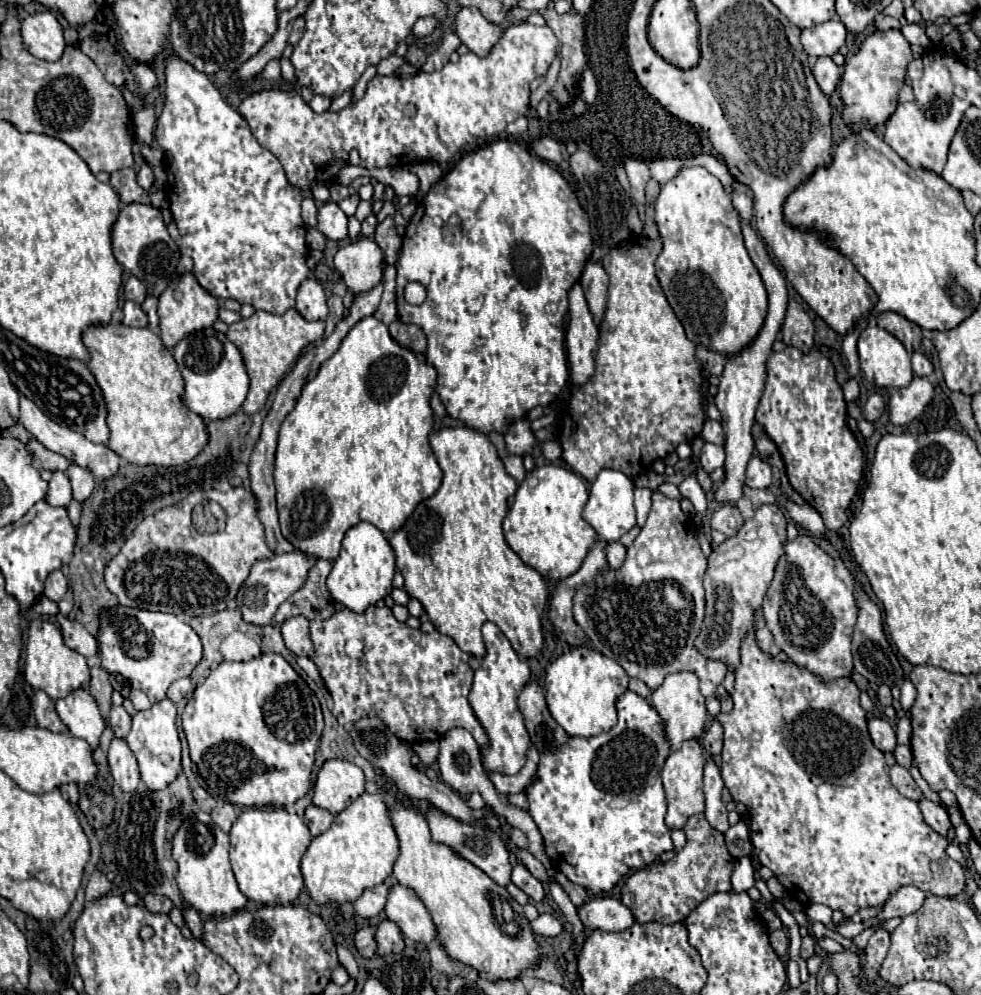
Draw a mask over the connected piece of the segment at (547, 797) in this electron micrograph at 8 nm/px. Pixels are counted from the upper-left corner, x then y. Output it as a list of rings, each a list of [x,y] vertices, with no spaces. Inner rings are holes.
[[[633,691],[621,695],[617,713],[619,721],[607,733],[571,737],[555,753],[543,753],[535,773],[537,781],[525,789],[529,813],[541,831],[553,869],[563,873],[569,881],[585,887],[591,897],[609,893],[629,871],[649,865],[663,851],[673,851],[671,829],[665,825],[667,803],[661,785],[661,767],[671,753],[663,719]]]

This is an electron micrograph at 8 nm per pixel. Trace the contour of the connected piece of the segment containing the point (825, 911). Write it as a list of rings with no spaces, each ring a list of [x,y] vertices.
[[[809,905],[807,907],[809,921],[821,921],[825,925],[831,925],[831,915],[833,915],[833,911],[827,905]]]

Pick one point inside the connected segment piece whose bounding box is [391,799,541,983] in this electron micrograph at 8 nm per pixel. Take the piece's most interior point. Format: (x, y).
(478, 923)

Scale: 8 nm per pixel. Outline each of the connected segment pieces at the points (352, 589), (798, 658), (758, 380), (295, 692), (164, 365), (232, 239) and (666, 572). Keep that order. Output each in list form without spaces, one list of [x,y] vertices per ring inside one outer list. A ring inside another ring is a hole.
[[[357,523],[345,533],[341,555],[333,561],[333,569],[327,577],[327,589],[335,601],[343,603],[355,613],[363,613],[369,605],[375,605],[393,589],[395,553],[385,535],[371,523]]]
[[[799,535],[795,541],[785,543],[785,557],[779,559],[775,569],[775,579],[767,589],[765,601],[761,605],[767,627],[771,629],[775,643],[787,657],[799,667],[819,675],[823,681],[833,681],[839,677],[849,677],[853,671],[851,657],[851,635],[857,617],[857,607],[853,601],[855,579],[841,559],[831,559],[809,535]]]
[[[741,219],[741,229],[743,229],[743,239],[745,239],[745,247],[749,251],[749,257],[751,261],[755,263],[757,271],[761,273],[761,279],[767,287],[767,295],[769,295],[769,309],[767,309],[767,319],[765,319],[765,325],[763,329],[759,331],[757,339],[747,347],[743,349],[739,355],[735,357],[729,357],[727,363],[725,363],[725,371],[723,371],[723,377],[721,377],[721,383],[719,383],[719,389],[717,389],[717,395],[715,395],[715,405],[721,413],[721,423],[723,423],[723,433],[725,433],[725,453],[727,453],[727,459],[725,459],[725,477],[721,483],[717,483],[717,489],[715,489],[715,501],[717,503],[735,503],[743,497],[743,479],[745,479],[745,467],[747,467],[747,461],[753,457],[755,453],[755,443],[753,443],[753,437],[751,437],[751,427],[755,423],[755,409],[757,409],[757,403],[761,399],[761,393],[763,393],[763,381],[765,381],[765,361],[771,353],[771,345],[783,325],[783,319],[785,319],[785,309],[787,309],[787,283],[785,283],[785,277],[781,275],[781,271],[773,265],[771,257],[767,255],[767,249],[763,245],[763,241],[757,237],[757,233],[753,231],[753,227]]]
[[[267,653],[247,663],[219,663],[209,677],[197,685],[181,719],[191,761],[199,767],[199,775],[213,797],[243,807],[293,805],[311,787],[311,771],[319,739],[315,729],[313,697],[307,683],[281,655]]]
[[[121,323],[89,327],[83,343],[91,353],[89,369],[95,375],[109,407],[109,447],[131,465],[173,467],[191,461],[207,445],[205,421],[183,403],[183,377],[171,351],[149,329],[133,329]]]
[[[175,53],[165,59],[165,105],[157,119],[155,139],[167,159],[165,193],[181,233],[179,249],[193,259],[199,285],[215,297],[251,303],[257,311],[281,315],[295,307],[297,287],[309,275],[305,265],[305,223],[301,219],[303,193],[287,183],[277,157],[257,143],[249,125],[219,95],[207,75],[183,63]]]
[[[653,493],[653,507],[647,517],[647,523],[643,525],[639,537],[633,541],[633,545],[627,549],[627,557],[619,569],[609,569],[605,577],[597,577],[591,583],[579,585],[575,589],[573,597],[573,617],[577,625],[583,629],[591,645],[603,653],[609,659],[615,659],[629,677],[641,679],[651,691],[655,691],[663,679],[669,673],[677,671],[695,671],[701,689],[705,697],[715,697],[717,685],[721,685],[727,665],[719,659],[707,659],[705,655],[699,655],[699,649],[695,647],[695,637],[699,635],[705,619],[705,591],[703,591],[703,575],[707,571],[707,557],[701,551],[701,545],[695,537],[695,527],[689,515],[681,511],[677,501],[665,499],[663,493]],[[667,583],[677,583],[683,597],[683,607],[673,605],[663,595],[663,587]],[[685,597],[691,597],[691,605],[687,605]]]

